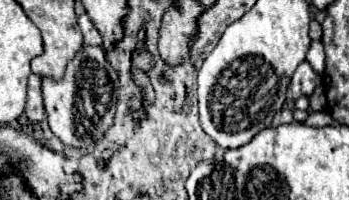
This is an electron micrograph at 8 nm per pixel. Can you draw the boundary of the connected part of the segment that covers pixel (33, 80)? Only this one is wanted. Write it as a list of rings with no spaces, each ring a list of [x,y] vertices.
[[[38,75],[28,77],[28,101],[26,101],[26,115],[30,121],[46,121],[44,101],[42,101],[42,81]]]

